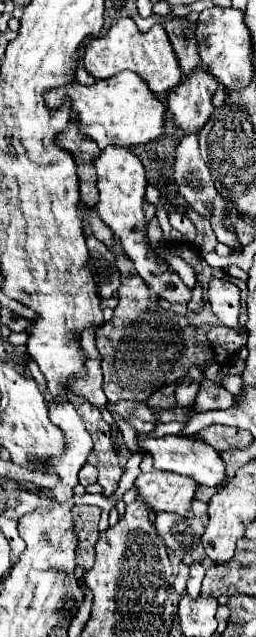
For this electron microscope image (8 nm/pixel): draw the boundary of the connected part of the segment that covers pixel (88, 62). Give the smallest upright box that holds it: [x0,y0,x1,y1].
[83,18,179,94]

